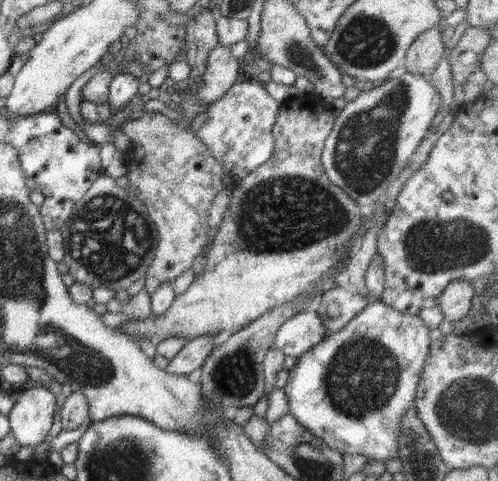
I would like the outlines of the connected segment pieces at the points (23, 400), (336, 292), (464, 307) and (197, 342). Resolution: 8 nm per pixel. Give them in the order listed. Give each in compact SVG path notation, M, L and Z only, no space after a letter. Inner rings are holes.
M48 386L21 389L8 414L11 433L21 446L38 446L47 440L54 422L56 399Z
M334 286L321 294L318 315L329 332L338 331L352 320L370 300L360 294L353 294L344 287Z
M456 280L448 284L442 294L438 296L438 312L442 312L443 318L458 321L472 308L474 287L471 281Z
M216 334L212 336L198 336L194 340L186 341L182 350L174 356L165 368L168 374L176 374L176 376L186 376L200 368L206 361L206 358L214 350L216 342Z

